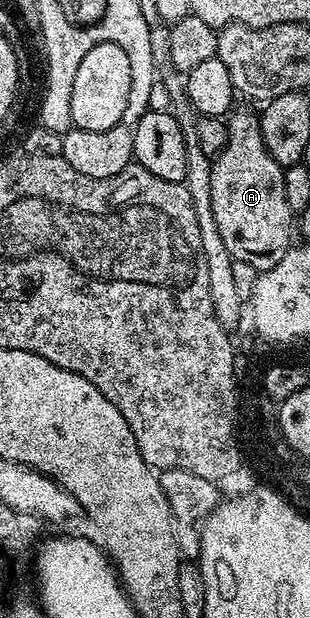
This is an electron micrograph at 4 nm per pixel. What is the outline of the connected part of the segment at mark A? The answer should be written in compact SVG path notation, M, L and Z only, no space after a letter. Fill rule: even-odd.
M236 108L226 121L228 139L222 152L212 158L210 204L232 261L242 261L263 272L274 268L294 245L294 211L286 204L284 167L270 156L266 140L262 140L259 113Z

